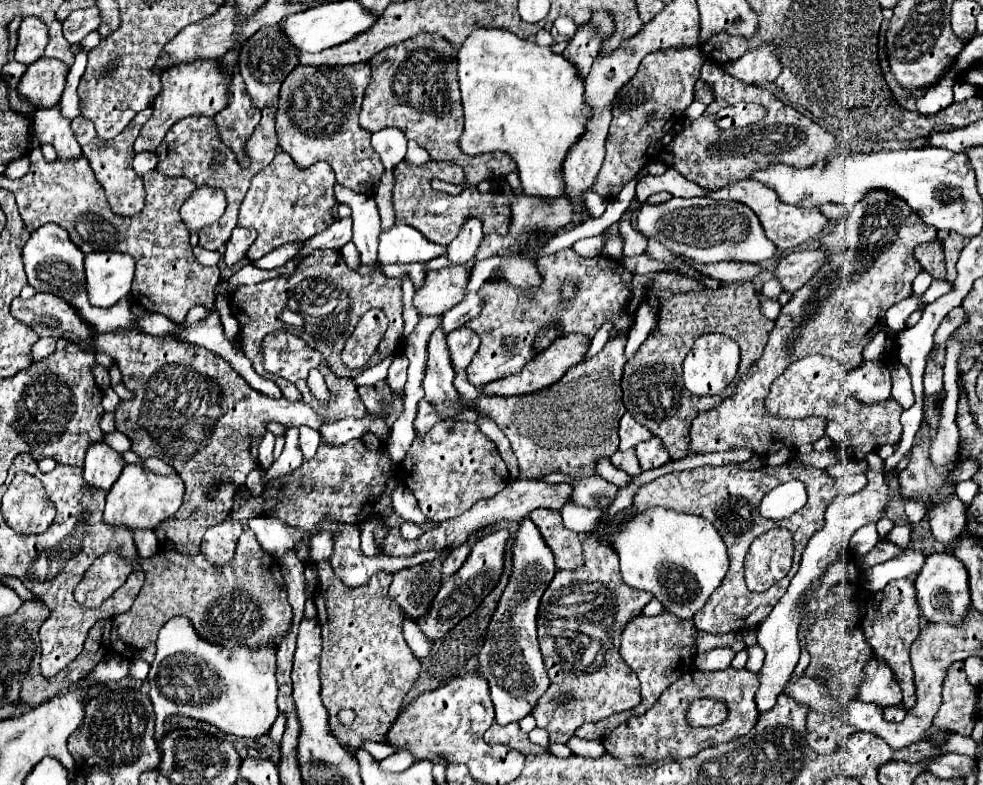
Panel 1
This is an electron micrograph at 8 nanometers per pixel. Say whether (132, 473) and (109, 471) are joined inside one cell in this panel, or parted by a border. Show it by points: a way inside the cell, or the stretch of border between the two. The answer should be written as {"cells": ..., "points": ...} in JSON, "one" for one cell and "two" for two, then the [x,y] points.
{"cells":"two","points":[[109,491],[111,486],[119,479],[126,463]]}

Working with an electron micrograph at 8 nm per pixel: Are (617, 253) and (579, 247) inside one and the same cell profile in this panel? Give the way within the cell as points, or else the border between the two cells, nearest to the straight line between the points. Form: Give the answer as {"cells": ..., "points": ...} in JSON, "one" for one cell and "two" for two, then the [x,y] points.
{"cells":"two","points":[[602,255],[602,247],[604,241],[607,240],[607,236],[611,236],[611,234],[617,234],[617,232],[620,231]]}

